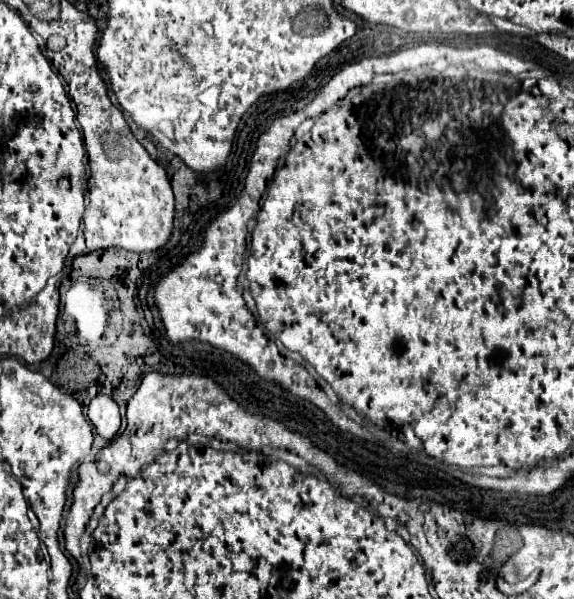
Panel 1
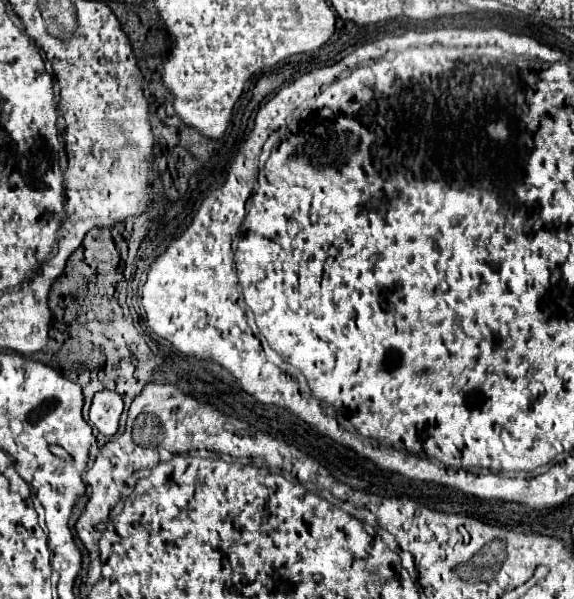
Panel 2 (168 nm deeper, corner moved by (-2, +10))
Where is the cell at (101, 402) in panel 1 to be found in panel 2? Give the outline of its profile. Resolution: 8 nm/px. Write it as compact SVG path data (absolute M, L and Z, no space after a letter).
M98 391L90 405L90 423L106 437L118 431L118 421L122 415L122 397L116 391Z

